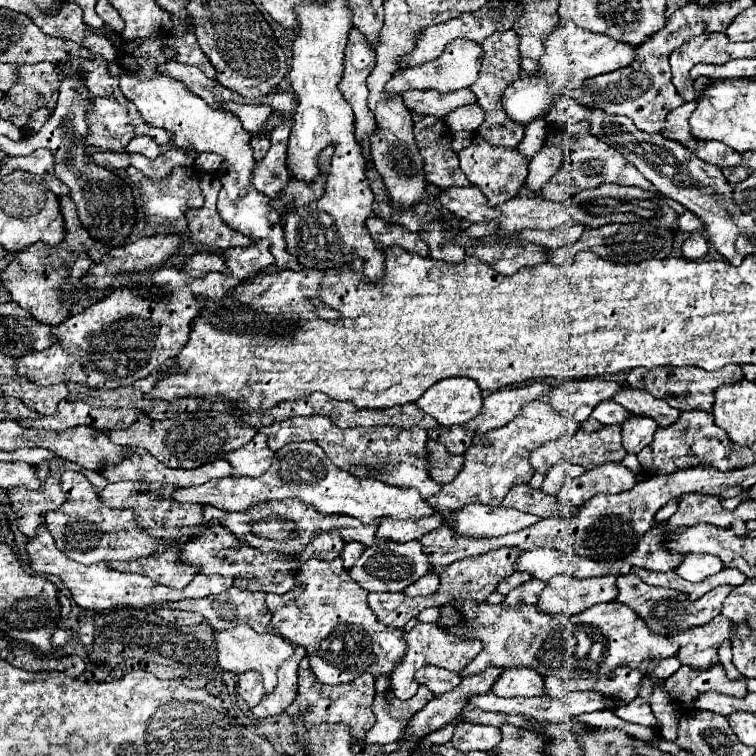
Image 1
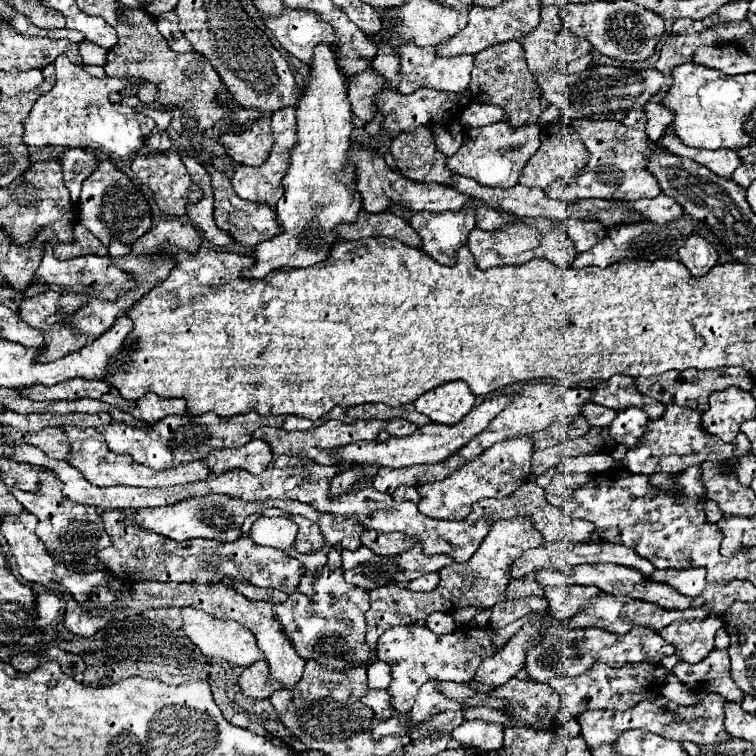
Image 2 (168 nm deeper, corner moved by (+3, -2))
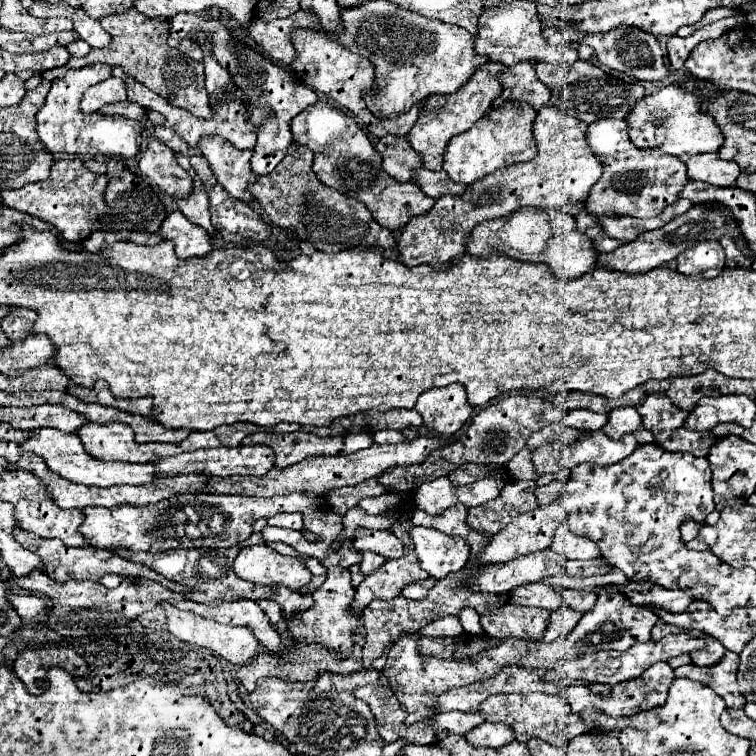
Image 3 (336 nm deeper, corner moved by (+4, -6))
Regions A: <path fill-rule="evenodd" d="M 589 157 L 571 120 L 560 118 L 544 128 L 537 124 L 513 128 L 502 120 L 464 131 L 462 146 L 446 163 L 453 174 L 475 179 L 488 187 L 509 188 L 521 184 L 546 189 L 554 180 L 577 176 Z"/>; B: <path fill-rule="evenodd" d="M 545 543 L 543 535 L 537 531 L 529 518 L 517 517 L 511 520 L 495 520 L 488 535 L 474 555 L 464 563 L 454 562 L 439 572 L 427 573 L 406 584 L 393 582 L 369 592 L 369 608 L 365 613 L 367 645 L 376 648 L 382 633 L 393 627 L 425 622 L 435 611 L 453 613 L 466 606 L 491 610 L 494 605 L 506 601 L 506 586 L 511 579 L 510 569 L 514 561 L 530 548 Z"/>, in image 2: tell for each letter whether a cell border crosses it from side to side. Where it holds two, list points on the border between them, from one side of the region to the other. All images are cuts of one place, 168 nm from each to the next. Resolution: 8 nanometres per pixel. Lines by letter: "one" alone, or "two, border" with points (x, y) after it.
A: two, border (541, 128), (539, 134), (540, 143), (521, 169), (518, 178), (519, 183)
B: two, border (439, 572), (437, 585), (429, 591), (414, 591), (408, 588), (406, 584)

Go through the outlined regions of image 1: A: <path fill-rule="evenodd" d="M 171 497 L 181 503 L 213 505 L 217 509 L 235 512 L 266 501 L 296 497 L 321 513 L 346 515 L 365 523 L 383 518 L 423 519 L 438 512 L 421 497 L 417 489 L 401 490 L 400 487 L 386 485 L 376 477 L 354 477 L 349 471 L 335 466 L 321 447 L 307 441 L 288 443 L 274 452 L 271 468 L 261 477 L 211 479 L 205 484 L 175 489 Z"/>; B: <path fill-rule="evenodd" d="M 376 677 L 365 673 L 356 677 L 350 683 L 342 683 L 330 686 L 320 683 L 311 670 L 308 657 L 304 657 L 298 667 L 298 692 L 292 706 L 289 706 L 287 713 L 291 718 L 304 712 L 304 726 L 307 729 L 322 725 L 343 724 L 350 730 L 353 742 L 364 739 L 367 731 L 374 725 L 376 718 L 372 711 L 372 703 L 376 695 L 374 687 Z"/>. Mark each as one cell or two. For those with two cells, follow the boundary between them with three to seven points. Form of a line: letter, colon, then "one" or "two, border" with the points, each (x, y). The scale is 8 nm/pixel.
A: one
B: one

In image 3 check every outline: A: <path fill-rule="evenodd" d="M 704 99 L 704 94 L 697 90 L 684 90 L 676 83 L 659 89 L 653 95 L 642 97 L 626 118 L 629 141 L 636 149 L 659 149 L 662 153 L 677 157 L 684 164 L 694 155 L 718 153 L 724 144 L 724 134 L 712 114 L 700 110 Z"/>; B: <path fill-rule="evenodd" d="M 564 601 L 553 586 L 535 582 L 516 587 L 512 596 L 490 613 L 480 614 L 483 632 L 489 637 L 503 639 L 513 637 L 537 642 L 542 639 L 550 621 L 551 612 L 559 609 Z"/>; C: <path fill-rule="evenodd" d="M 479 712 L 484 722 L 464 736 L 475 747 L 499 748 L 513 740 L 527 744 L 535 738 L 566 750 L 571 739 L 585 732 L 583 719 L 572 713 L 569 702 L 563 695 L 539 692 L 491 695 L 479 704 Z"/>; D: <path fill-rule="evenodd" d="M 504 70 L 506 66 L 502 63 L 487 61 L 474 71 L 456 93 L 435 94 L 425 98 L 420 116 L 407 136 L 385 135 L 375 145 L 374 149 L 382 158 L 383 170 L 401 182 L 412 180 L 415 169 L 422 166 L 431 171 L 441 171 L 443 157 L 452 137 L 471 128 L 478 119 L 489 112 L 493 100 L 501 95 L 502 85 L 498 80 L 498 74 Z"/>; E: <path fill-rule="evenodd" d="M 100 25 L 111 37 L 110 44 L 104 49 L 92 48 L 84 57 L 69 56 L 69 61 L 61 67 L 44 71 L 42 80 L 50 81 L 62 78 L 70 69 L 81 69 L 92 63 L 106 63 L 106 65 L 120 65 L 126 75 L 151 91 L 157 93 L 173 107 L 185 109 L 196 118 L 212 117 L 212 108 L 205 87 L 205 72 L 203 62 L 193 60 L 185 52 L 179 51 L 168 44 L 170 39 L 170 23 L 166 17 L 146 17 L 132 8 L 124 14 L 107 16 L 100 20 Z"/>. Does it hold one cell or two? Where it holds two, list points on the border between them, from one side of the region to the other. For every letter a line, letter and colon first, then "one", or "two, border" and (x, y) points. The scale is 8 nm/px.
A: one
B: two, border (507, 601), (527, 606), (544, 607), (550, 612)
C: two, border (484, 722), (504, 722), (514, 733), (515, 739)
D: two, border (406, 136), (408, 143), (420, 157), (422, 165)
E: one

